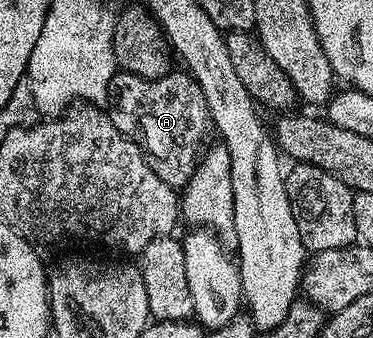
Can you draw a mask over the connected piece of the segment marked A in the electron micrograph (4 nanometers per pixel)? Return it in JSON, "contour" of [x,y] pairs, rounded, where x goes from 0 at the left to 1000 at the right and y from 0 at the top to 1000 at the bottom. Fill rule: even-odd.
{"contour":[[[319,207],[298,234],[287,308],[303,373],[383,441],[410,515],[458,556],[499,556],[566,367],[550,278],[539,278],[534,246],[491,207],[461,207],[418,237]]]}

